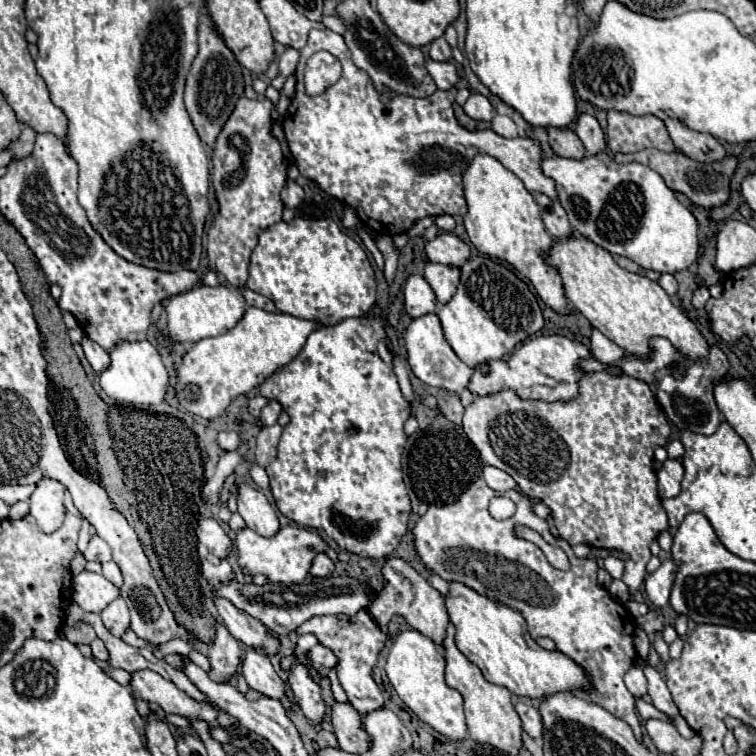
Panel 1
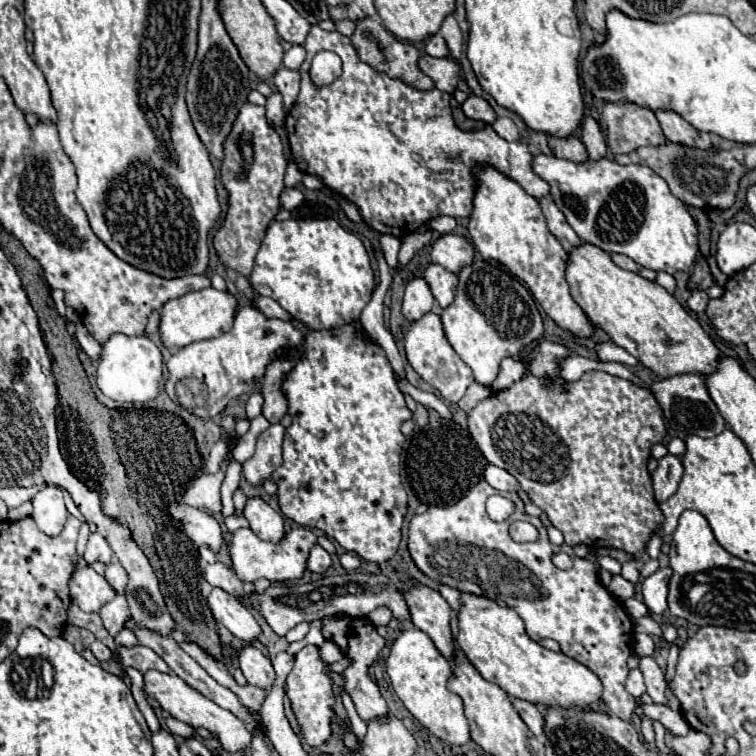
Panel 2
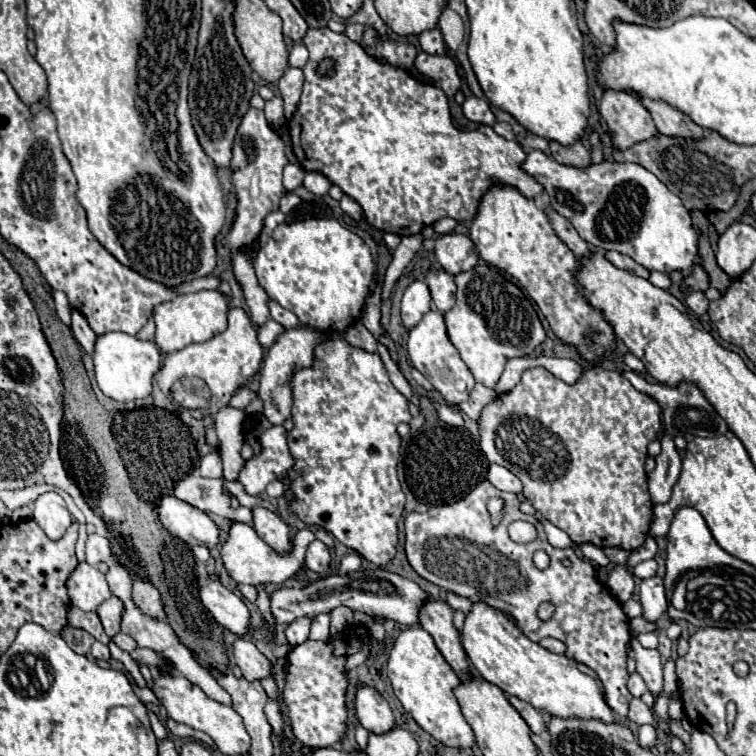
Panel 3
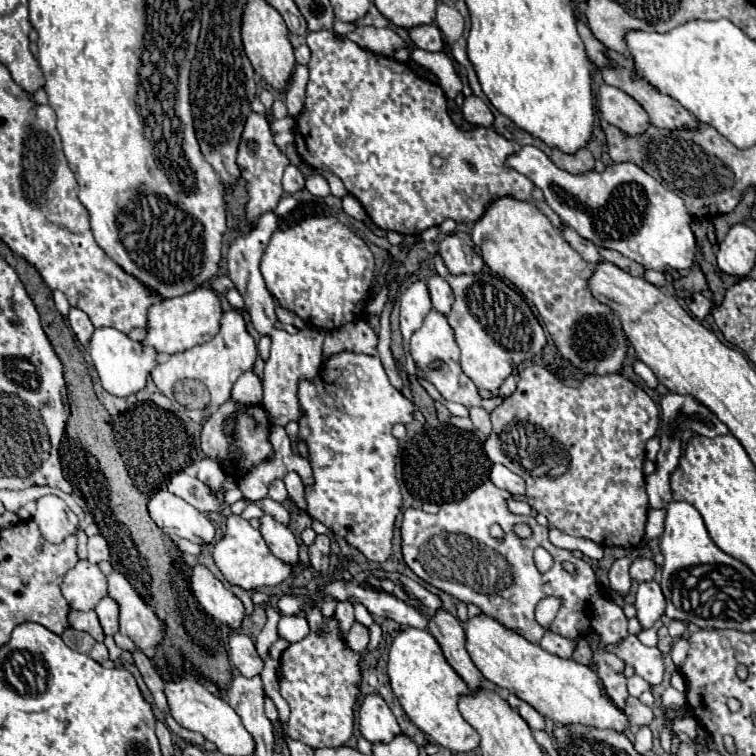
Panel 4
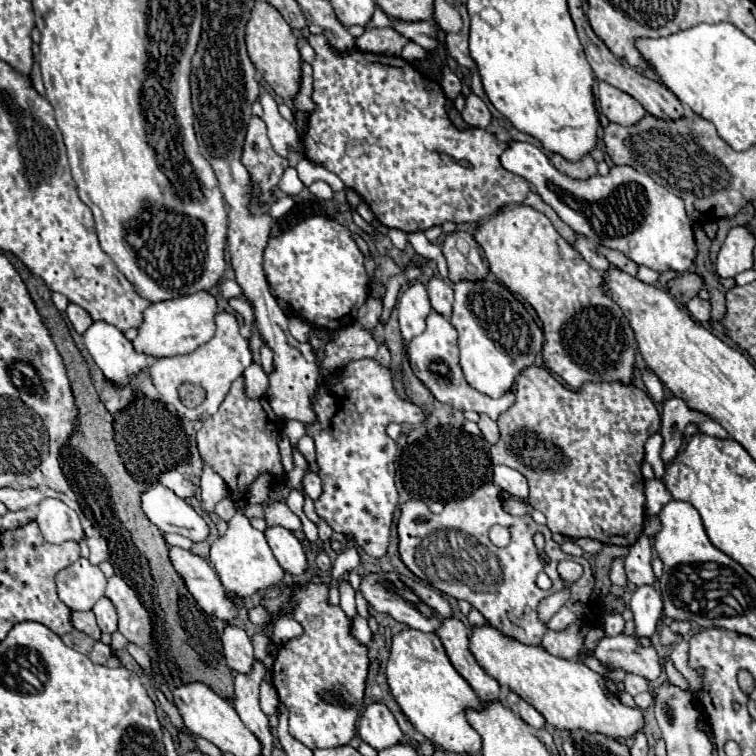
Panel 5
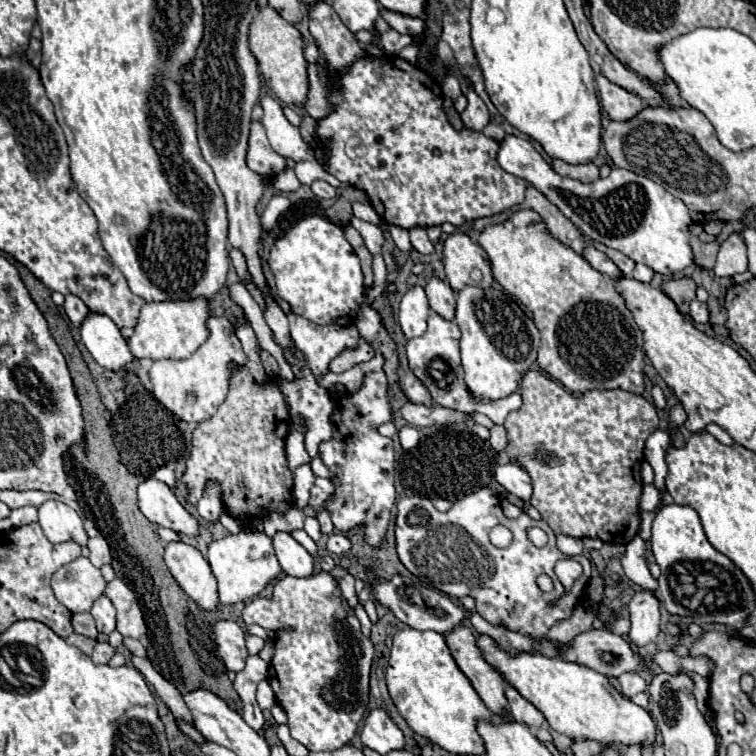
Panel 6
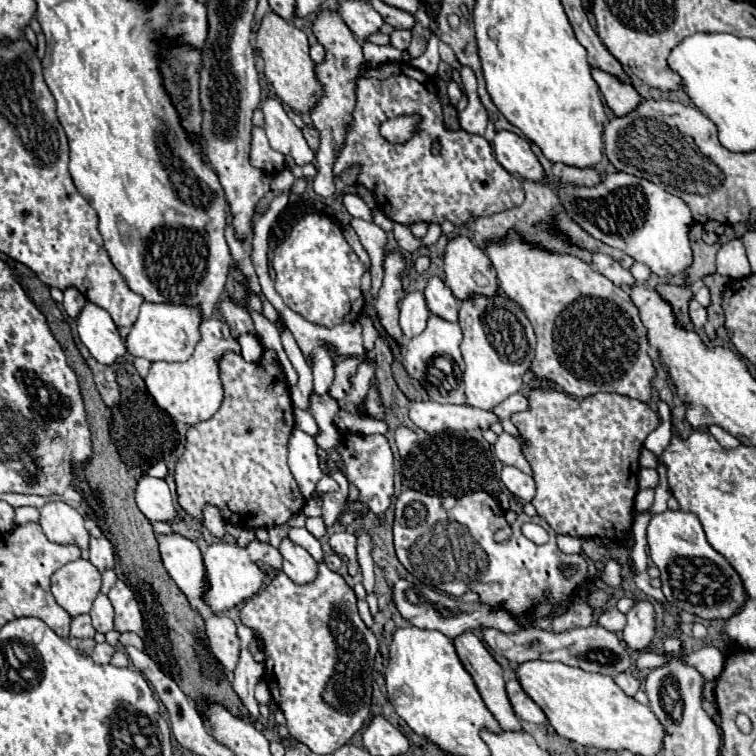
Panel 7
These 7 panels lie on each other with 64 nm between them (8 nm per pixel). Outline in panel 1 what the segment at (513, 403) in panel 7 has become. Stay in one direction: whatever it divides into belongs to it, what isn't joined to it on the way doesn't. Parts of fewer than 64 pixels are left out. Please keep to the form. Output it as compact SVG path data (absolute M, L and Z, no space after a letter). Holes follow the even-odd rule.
M424 314L420 318L414 318L406 330L404 340L408 350L408 364L422 382L426 382L428 386L444 388L446 392L452 392L452 394L462 394L462 390L468 388L468 382L474 370L454 354L452 346L444 338L444 332L436 314Z

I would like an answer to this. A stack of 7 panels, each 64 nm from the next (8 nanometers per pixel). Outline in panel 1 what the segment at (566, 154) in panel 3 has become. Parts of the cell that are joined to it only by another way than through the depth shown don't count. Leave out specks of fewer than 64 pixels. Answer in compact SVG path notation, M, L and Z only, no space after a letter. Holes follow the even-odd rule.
M548 128L548 142L554 154L562 158L572 158L572 160L582 160L586 156L586 148L576 136L574 130L558 130L558 128Z

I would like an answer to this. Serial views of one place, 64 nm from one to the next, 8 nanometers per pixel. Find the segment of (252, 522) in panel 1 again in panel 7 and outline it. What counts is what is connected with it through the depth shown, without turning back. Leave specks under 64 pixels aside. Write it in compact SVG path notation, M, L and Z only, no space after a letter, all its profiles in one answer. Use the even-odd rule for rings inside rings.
M288 538L282 540L280 552L284 556L284 572L286 576L296 584L308 584L314 582L318 576L318 564L316 560L300 546L292 544Z

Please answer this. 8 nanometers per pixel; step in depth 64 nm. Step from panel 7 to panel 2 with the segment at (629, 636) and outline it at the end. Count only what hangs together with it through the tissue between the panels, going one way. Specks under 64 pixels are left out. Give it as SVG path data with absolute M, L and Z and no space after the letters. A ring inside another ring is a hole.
M660 568L658 572L642 580L642 596L650 614L662 614L668 608L666 606L668 580L670 580L670 568Z

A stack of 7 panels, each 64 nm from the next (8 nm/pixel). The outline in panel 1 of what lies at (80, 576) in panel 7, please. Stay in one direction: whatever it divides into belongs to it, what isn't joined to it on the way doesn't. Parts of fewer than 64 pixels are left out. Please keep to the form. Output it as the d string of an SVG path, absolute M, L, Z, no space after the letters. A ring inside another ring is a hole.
M84 570L72 578L72 600L84 612L102 612L118 596L118 588L110 584L102 574Z

